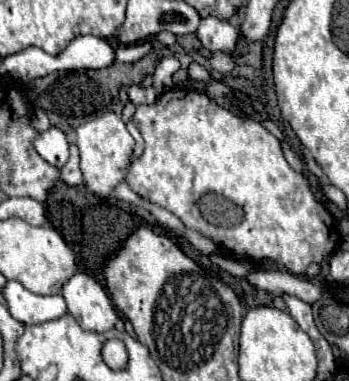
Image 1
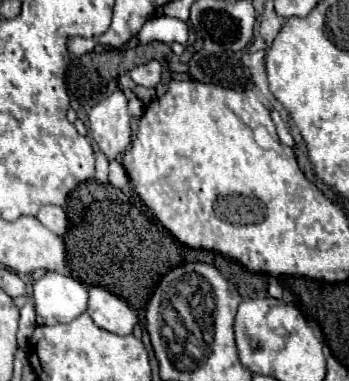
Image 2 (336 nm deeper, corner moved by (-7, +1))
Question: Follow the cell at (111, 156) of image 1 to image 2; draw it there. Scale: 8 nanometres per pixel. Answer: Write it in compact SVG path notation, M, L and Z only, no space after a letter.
M116 90L110 98L96 104L88 112L88 122L90 134L96 140L100 152L104 152L104 156L108 158L108 162L116 160L116 156L128 148L132 126L128 100L120 90Z

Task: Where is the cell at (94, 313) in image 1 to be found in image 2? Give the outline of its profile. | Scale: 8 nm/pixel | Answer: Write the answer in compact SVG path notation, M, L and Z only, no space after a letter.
M100 286L88 288L88 310L94 324L112 334L130 334L138 322L136 314L120 298Z

